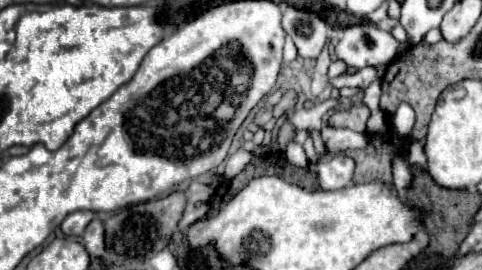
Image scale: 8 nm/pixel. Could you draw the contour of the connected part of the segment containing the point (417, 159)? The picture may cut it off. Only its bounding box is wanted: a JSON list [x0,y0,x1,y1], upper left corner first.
[406,141,426,167]

